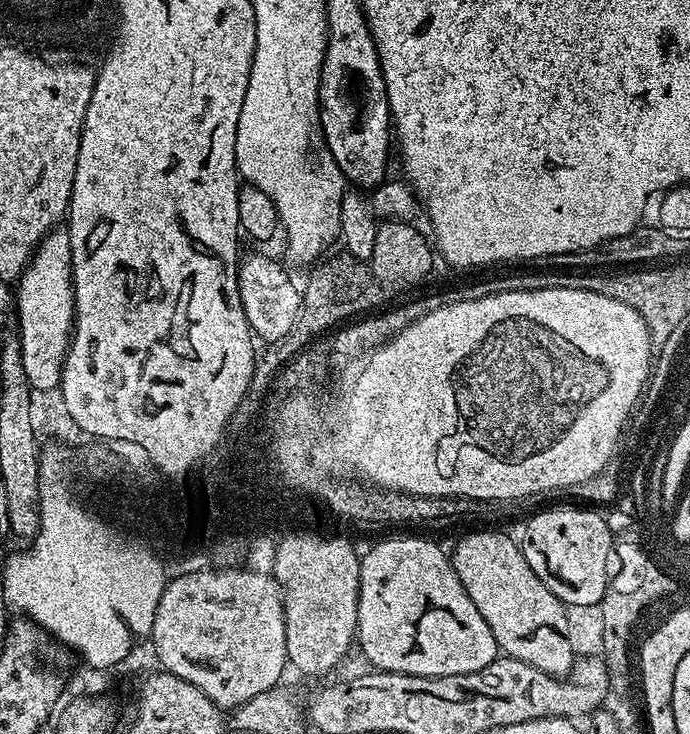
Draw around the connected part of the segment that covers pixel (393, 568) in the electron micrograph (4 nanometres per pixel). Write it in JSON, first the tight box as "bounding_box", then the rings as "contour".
{"bounding_box":[356,536,498,676],"contour":[[[420,536],[384,540],[360,556],[356,640],[373,669],[411,676],[474,674],[498,658],[494,634],[466,594],[449,553]]]}

